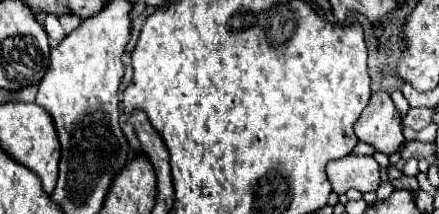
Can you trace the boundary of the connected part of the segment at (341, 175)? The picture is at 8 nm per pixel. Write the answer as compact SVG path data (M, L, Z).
M349 154L327 164L327 178L335 194L345 194L349 188L373 192L379 186L379 164L373 156Z

